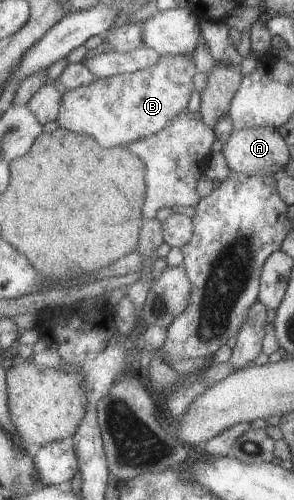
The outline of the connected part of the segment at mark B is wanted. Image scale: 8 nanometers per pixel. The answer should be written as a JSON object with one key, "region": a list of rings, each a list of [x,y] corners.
{"region":[[[158,55],[158,60],[150,66],[136,70],[130,74],[123,73],[110,77],[98,78],[86,86],[78,86],[72,90],[63,90],[56,122],[59,128],[76,132],[76,134],[90,134],[102,148],[110,146],[127,146],[128,142],[135,142],[169,127],[170,122],[178,115],[182,108],[187,108],[188,98],[192,94],[192,76],[197,74],[193,60],[187,55]]]}

